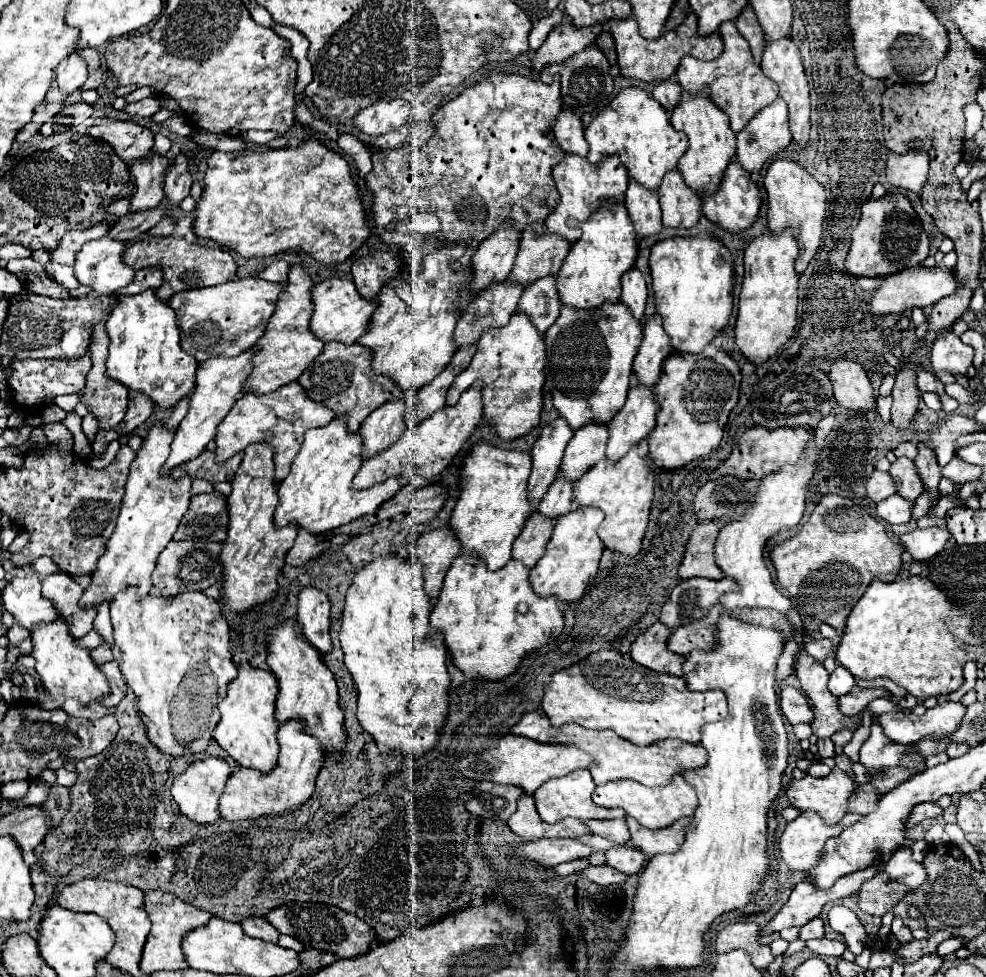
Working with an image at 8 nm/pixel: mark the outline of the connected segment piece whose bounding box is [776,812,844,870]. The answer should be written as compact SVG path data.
M804 812L788 822L788 828L776 838L778 858L790 870L810 870L818 862L822 844L842 830L842 826L824 824L816 812Z

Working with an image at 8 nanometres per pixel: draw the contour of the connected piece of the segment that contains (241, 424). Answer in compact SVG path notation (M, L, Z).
M290 382L270 394L246 392L240 400L236 400L236 404L228 412L228 416L218 426L216 460L224 462L230 456L234 456L236 452L244 450L248 444L262 440L274 448L276 480L280 482L288 476L290 464L292 464L294 456L298 454L300 444L304 440L304 432L312 426L328 424L332 418L334 418L334 410L328 408L326 404L320 404L320 402L308 398L306 388L302 388L300 382Z

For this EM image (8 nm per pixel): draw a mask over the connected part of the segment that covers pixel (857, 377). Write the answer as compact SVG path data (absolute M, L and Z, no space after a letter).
M836 360L830 366L830 382L834 386L834 398L848 410L874 410L876 398L872 384L862 364L854 360Z

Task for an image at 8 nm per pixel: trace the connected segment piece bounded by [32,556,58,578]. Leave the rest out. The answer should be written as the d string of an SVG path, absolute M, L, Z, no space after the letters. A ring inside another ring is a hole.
M40 556L40 558L36 558L32 562L32 566L34 566L34 570L38 570L40 572L40 576L44 578L46 574L50 574L50 572L56 572L58 568L56 568L56 564L50 560L50 558L46 558L46 556Z

